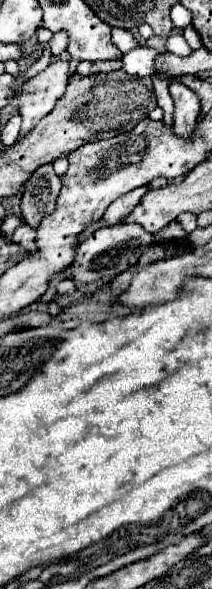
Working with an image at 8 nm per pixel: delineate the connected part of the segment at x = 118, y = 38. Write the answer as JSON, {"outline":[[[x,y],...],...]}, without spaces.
{"outline":[[[112,28],[112,44],[122,52],[130,52],[132,48],[138,46],[138,42],[134,40],[134,36],[128,32],[128,30],[122,30],[122,28]]]}

